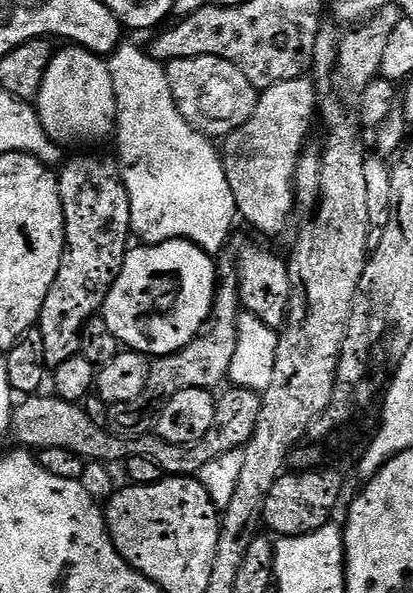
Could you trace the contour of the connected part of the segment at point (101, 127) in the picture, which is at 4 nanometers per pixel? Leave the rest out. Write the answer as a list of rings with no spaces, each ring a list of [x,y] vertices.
[[[66,45],[63,51],[59,50],[54,59],[48,65],[44,73],[44,81],[41,89],[38,90],[36,100],[36,110],[38,120],[48,133],[48,137],[55,140],[59,147],[69,149],[86,149],[89,143],[98,143],[101,139],[106,139],[114,131],[114,122],[120,119],[120,95],[116,92],[116,85],[110,76],[110,68],[107,60],[101,55],[93,55],[90,51],[85,51],[77,45]]]

